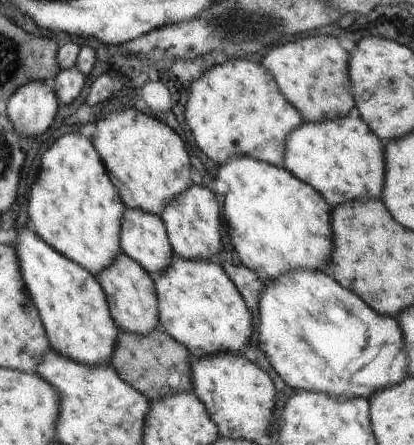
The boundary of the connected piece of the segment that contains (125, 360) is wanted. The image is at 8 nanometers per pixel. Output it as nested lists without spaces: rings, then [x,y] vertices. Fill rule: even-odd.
[[[162,327],[154,328],[148,335],[142,336],[132,332],[125,332],[118,328],[117,344],[111,357],[110,365],[119,373],[119,376],[135,390],[145,395],[149,401],[158,401],[164,396],[174,393],[184,394],[193,391],[193,379],[191,376],[192,355],[173,337],[170,337]],[[176,371],[182,381],[177,389],[168,386],[168,375]]]

